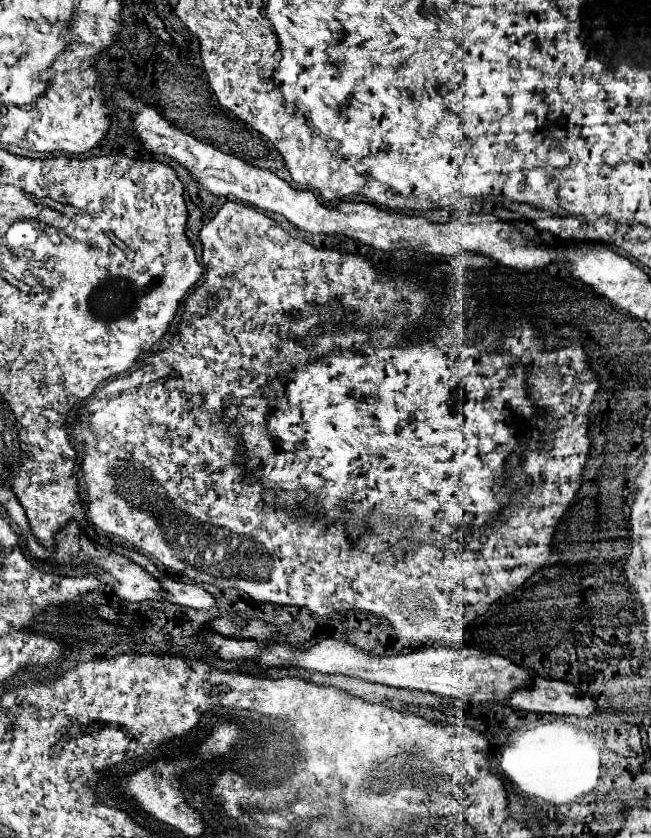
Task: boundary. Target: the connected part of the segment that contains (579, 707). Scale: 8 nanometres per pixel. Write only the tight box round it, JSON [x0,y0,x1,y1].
[504,677,598,719]

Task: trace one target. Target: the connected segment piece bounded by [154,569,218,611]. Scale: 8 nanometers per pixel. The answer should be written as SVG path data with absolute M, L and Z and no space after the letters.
M158 569L154 573L154 577L162 583L162 589L166 591L166 595L170 597L172 603L178 603L178 605L184 605L184 607L192 607L192 609L198 609L198 611L208 611L208 609L218 607L216 599L208 591L204 591L202 585L174 581L172 577L160 573Z

